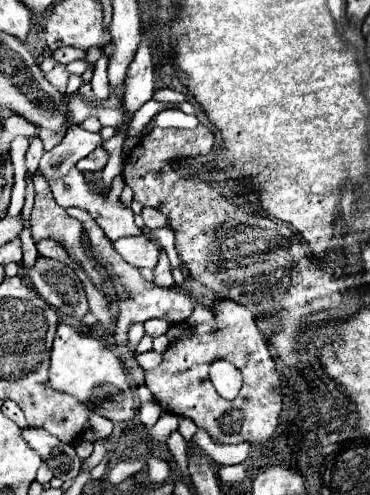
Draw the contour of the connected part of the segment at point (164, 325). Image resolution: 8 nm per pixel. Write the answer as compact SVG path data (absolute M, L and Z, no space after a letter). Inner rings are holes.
M147 320L145 322L145 332L149 334L149 336L161 336L161 334L165 334L167 330L169 330L169 322L165 322L165 320Z

